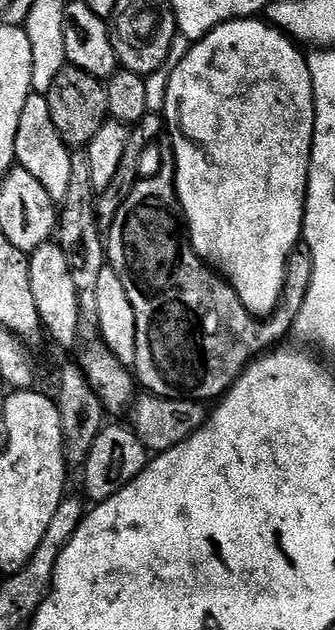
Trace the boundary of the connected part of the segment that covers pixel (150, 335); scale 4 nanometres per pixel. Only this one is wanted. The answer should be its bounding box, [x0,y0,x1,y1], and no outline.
[106,135,314,402]

